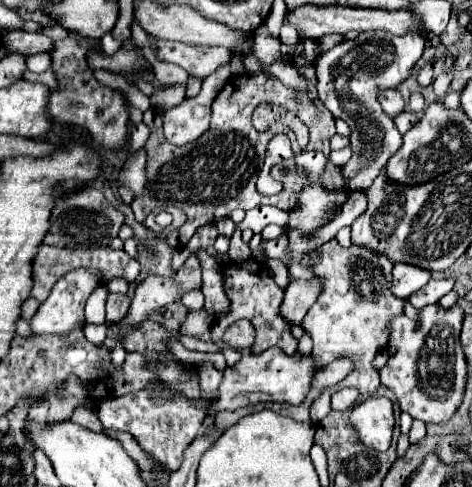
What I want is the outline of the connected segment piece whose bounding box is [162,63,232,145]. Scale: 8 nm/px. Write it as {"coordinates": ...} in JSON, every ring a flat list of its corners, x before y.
{"coordinates":[[226,63,226,67,220,67,218,71,214,71,214,75,208,75,204,79,202,91,196,97,184,99,180,105,164,111,164,115,162,115,164,137,172,145,192,143,202,133,208,131,210,115,212,115,210,105,214,101,214,95,218,95,218,91,222,91,222,87,230,75,232,75,230,63]]}

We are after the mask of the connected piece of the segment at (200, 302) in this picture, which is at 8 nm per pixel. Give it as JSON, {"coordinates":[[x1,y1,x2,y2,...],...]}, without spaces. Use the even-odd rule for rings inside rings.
{"coordinates":[[188,291,188,295,180,301,186,309,202,309,204,307,204,295,200,291]]}

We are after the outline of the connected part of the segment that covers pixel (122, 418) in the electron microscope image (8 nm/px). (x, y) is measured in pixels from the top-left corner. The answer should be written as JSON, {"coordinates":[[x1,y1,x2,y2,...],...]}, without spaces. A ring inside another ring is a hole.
{"coordinates":[[148,391,132,393,124,399,106,399,98,407,98,419,102,423,102,431,126,431,130,433,142,451,156,457,160,463,168,467,168,471,176,471,182,463,184,449,192,443,204,423,204,411,190,405,186,399,176,399,166,405,152,405]]}

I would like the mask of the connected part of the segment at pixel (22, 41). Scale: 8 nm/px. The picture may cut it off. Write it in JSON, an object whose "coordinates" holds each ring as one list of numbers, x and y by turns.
{"coordinates":[[12,31,2,37,2,43,16,53,28,55,28,53,42,53,52,49,52,39,40,33,26,33,26,31]]}

